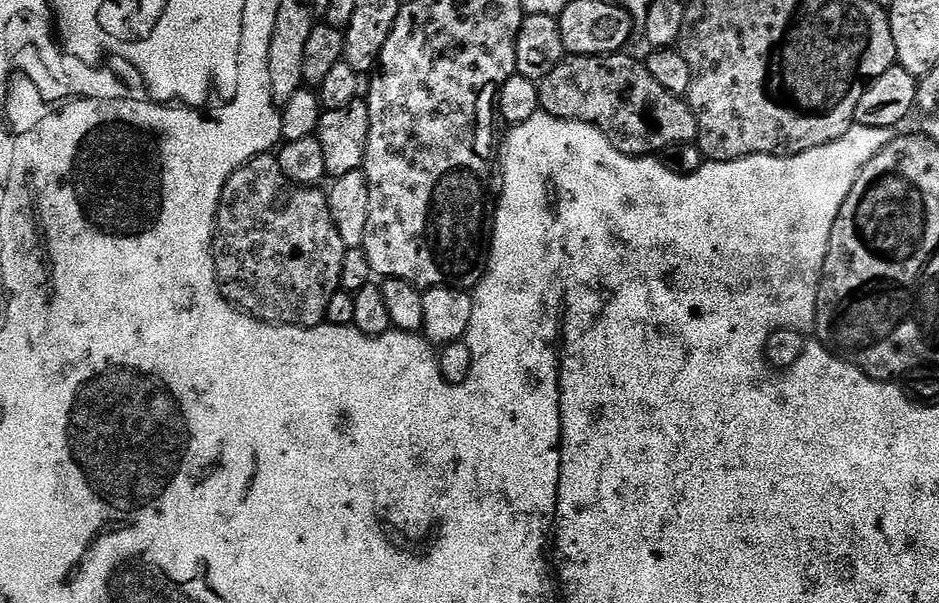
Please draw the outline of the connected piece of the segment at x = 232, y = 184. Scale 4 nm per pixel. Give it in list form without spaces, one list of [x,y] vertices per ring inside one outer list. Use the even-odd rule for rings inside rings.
[[[272,154],[255,156],[253,160],[246,162],[246,166],[242,166],[229,178],[222,190],[222,198],[216,211],[216,230],[212,237],[212,257],[216,267],[216,281],[220,287],[220,295],[228,303],[240,309],[241,312],[245,312],[248,316],[252,316],[255,320],[265,320],[268,324],[289,324],[295,328],[317,328],[318,325],[325,323],[324,311],[326,306],[330,302],[330,298],[334,298],[334,294],[341,291],[342,258],[346,249],[342,242],[342,234],[338,234],[338,226],[334,226],[328,197],[323,191],[319,192],[320,190],[316,186],[291,184],[286,178],[286,174],[282,174],[279,159]]]

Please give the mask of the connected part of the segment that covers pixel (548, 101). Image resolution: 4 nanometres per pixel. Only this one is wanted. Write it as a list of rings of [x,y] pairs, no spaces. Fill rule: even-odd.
[[[613,54],[611,56],[568,56],[554,70],[550,70],[550,74],[546,74],[544,80],[539,81],[540,91],[540,107],[545,113],[559,120],[577,120],[583,124],[594,126],[602,133],[607,140],[622,154],[627,156],[650,156],[655,157],[663,152],[666,146],[674,146],[675,144],[690,144],[697,139],[696,135],[696,119],[691,110],[688,109],[687,103],[681,97],[670,94],[666,90],[662,90],[662,86],[658,86],[658,82],[654,82],[654,77],[650,75],[647,63],[635,60],[632,56],[624,56],[628,54]]]

